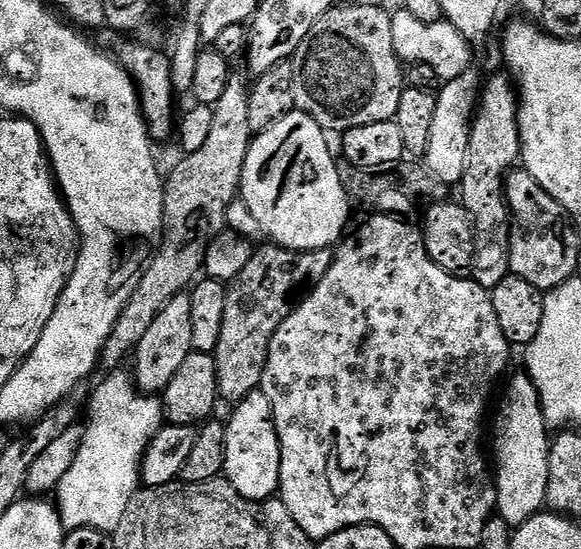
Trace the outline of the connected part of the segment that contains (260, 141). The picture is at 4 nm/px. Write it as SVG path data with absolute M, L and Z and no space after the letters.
M294 110L250 142L241 171L239 194L259 231L271 244L282 249L302 252L333 248L345 236L352 202L340 183L336 165L328 145L327 132L306 112Z

